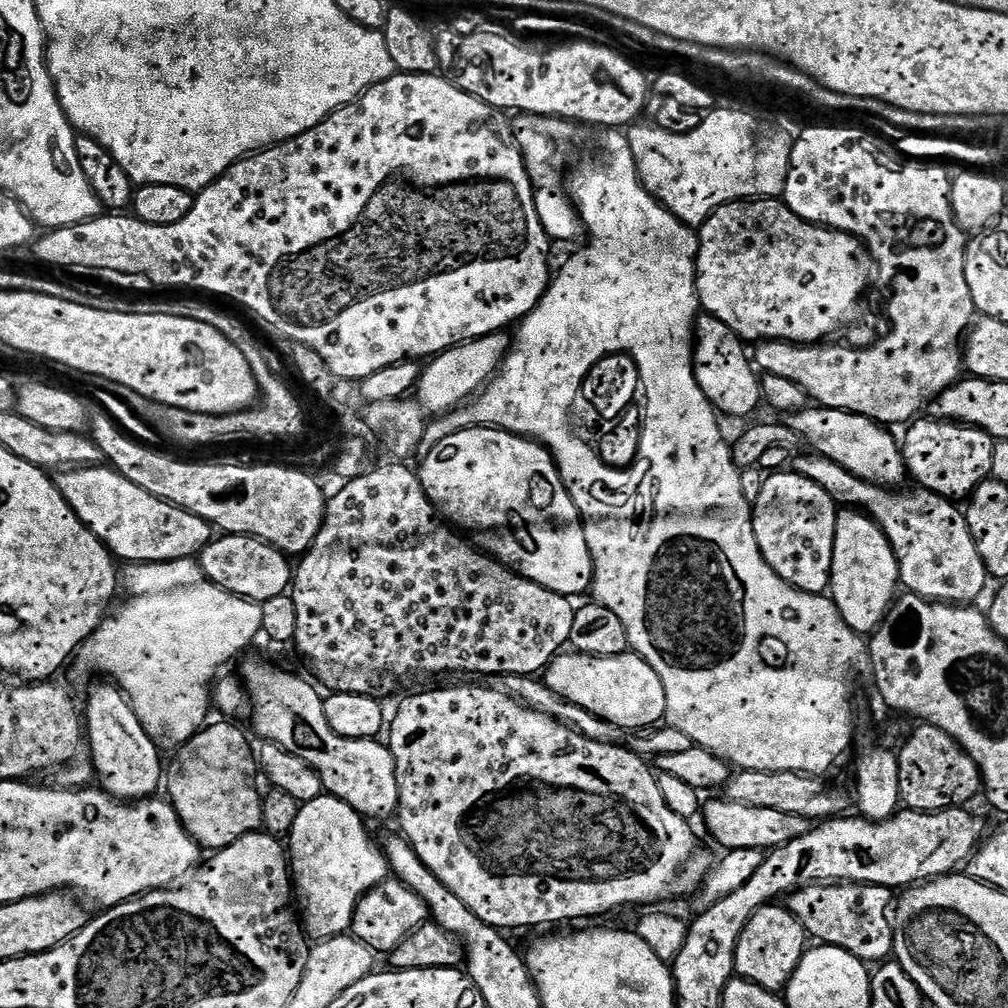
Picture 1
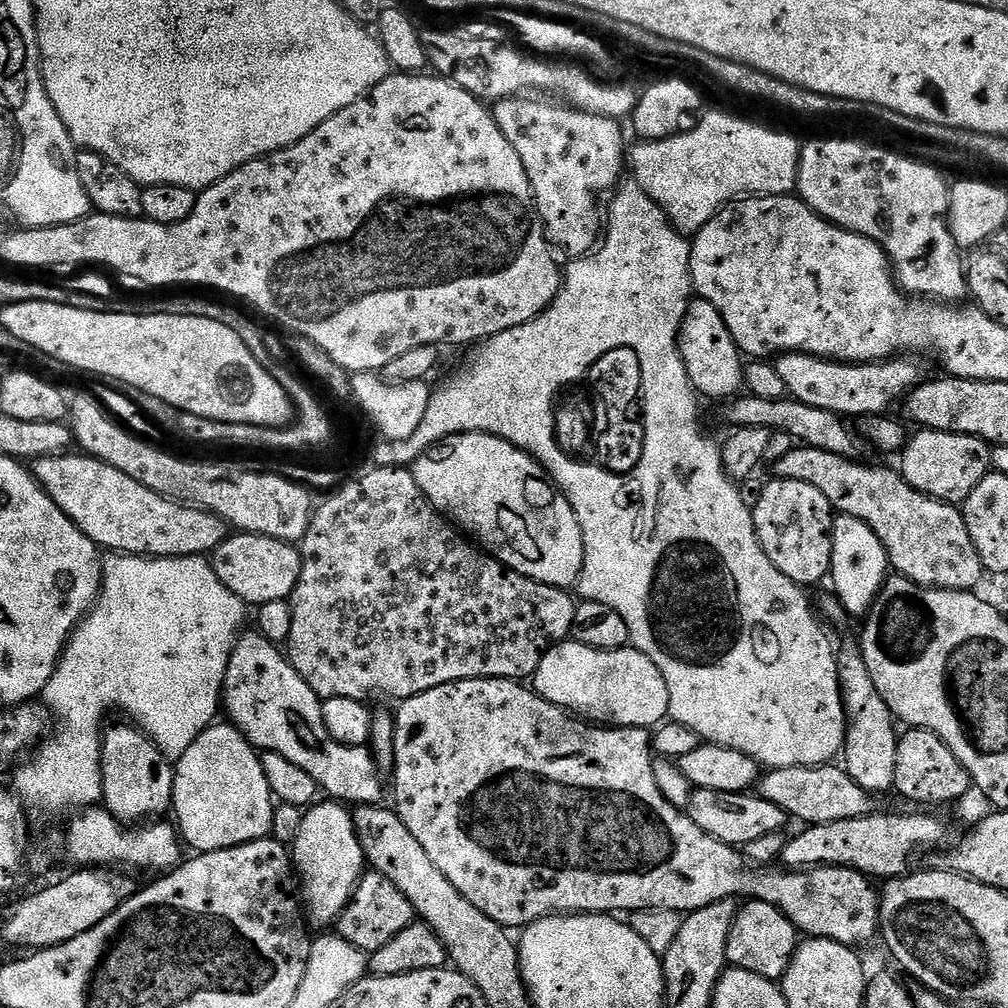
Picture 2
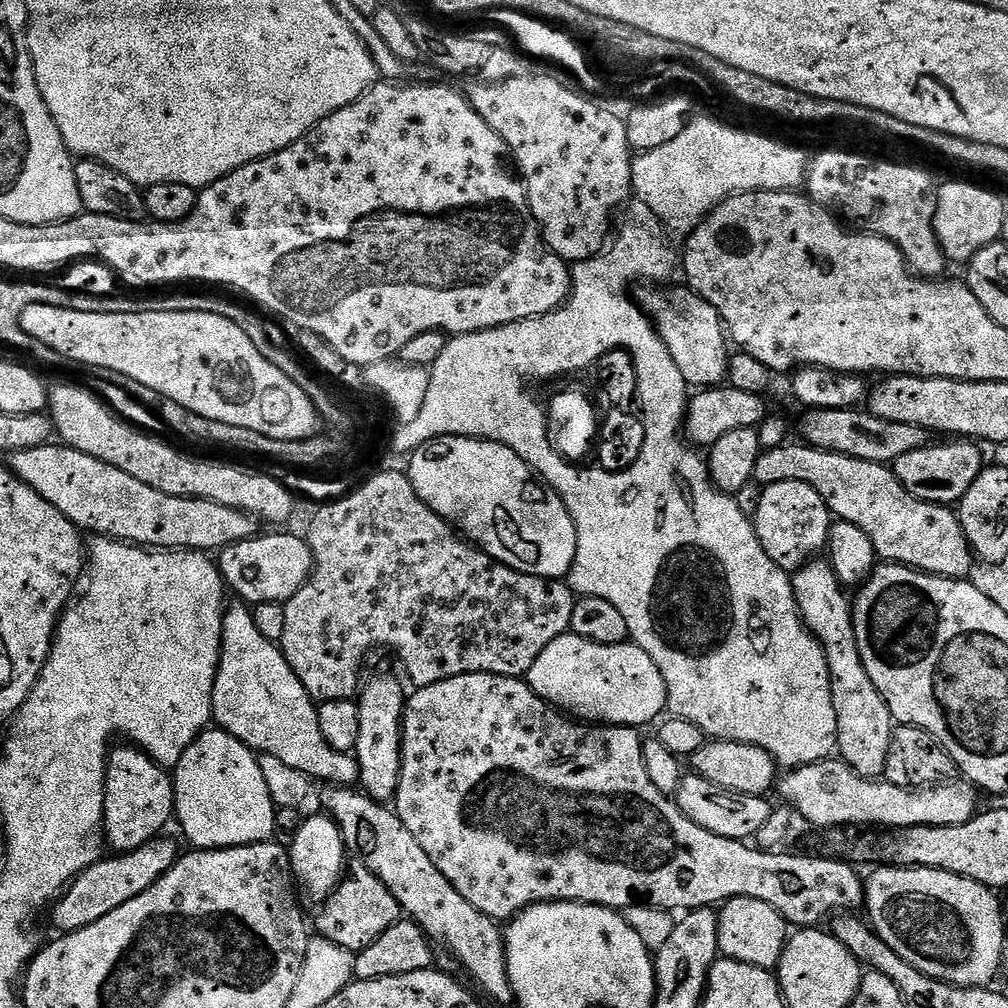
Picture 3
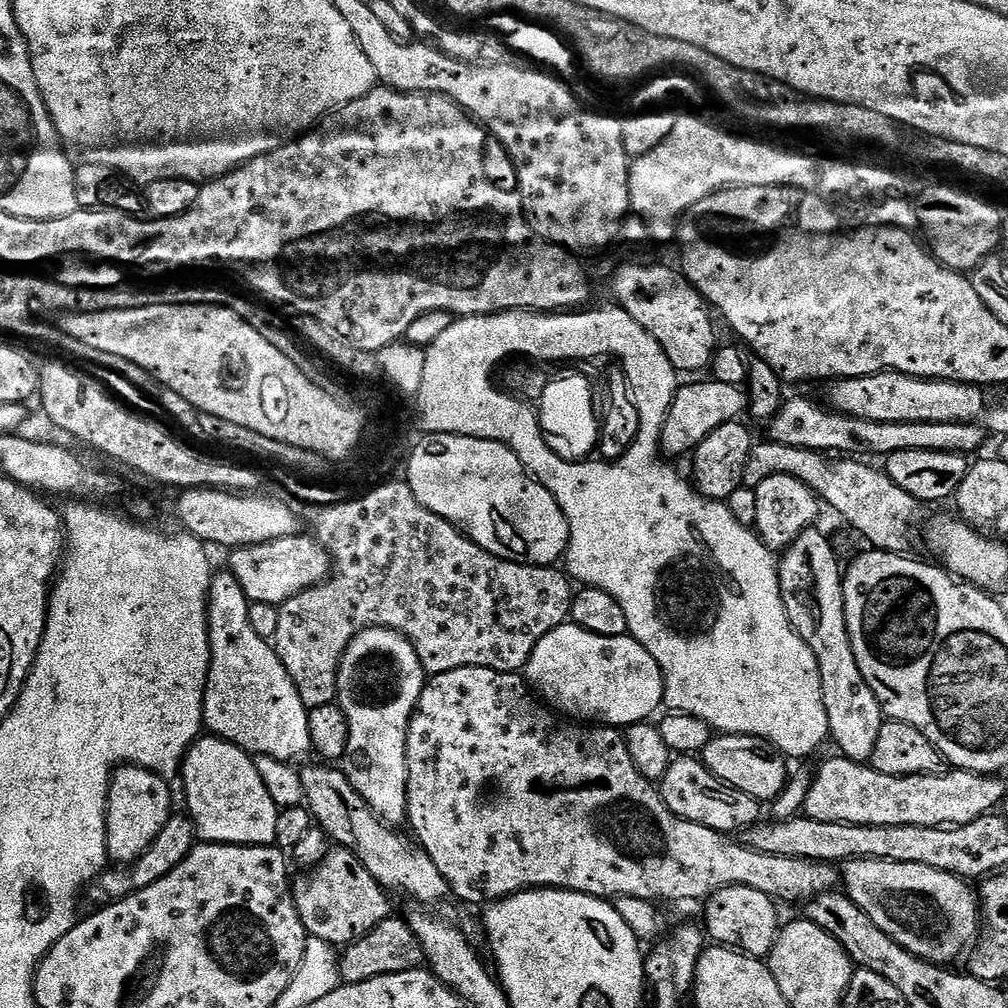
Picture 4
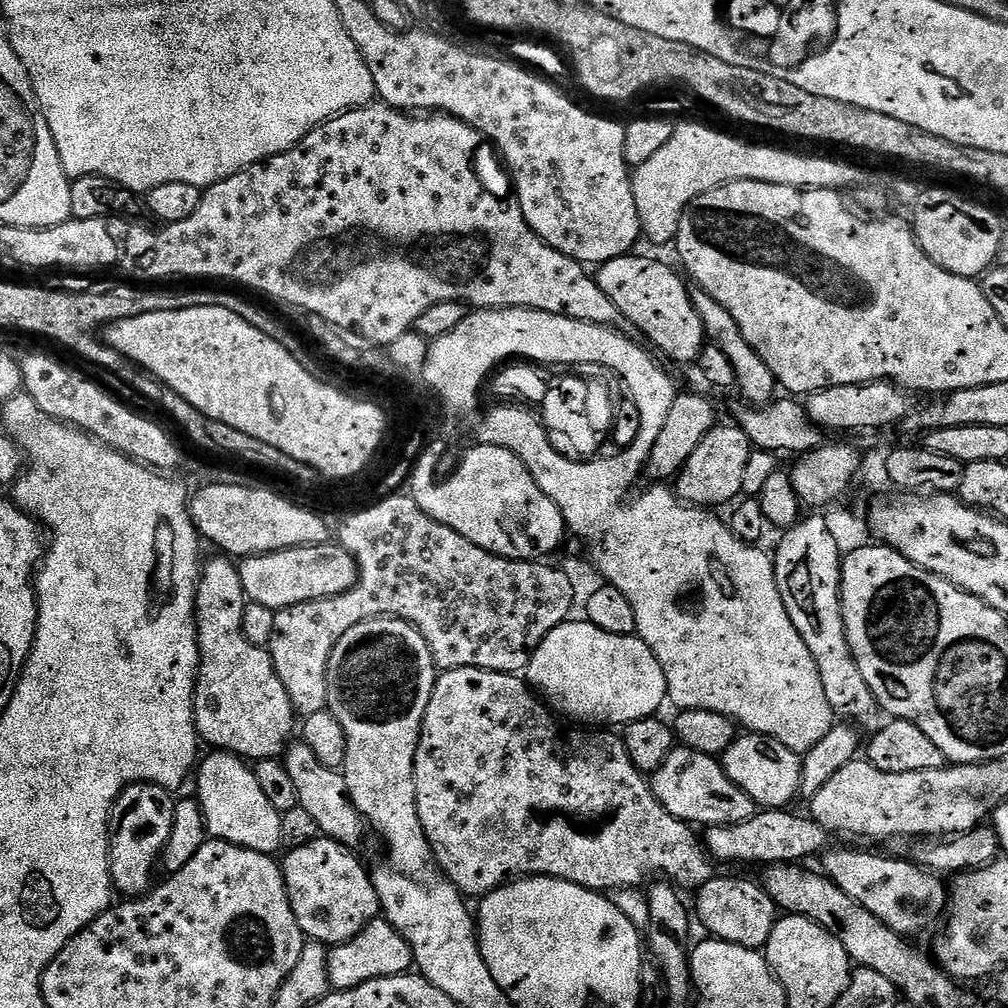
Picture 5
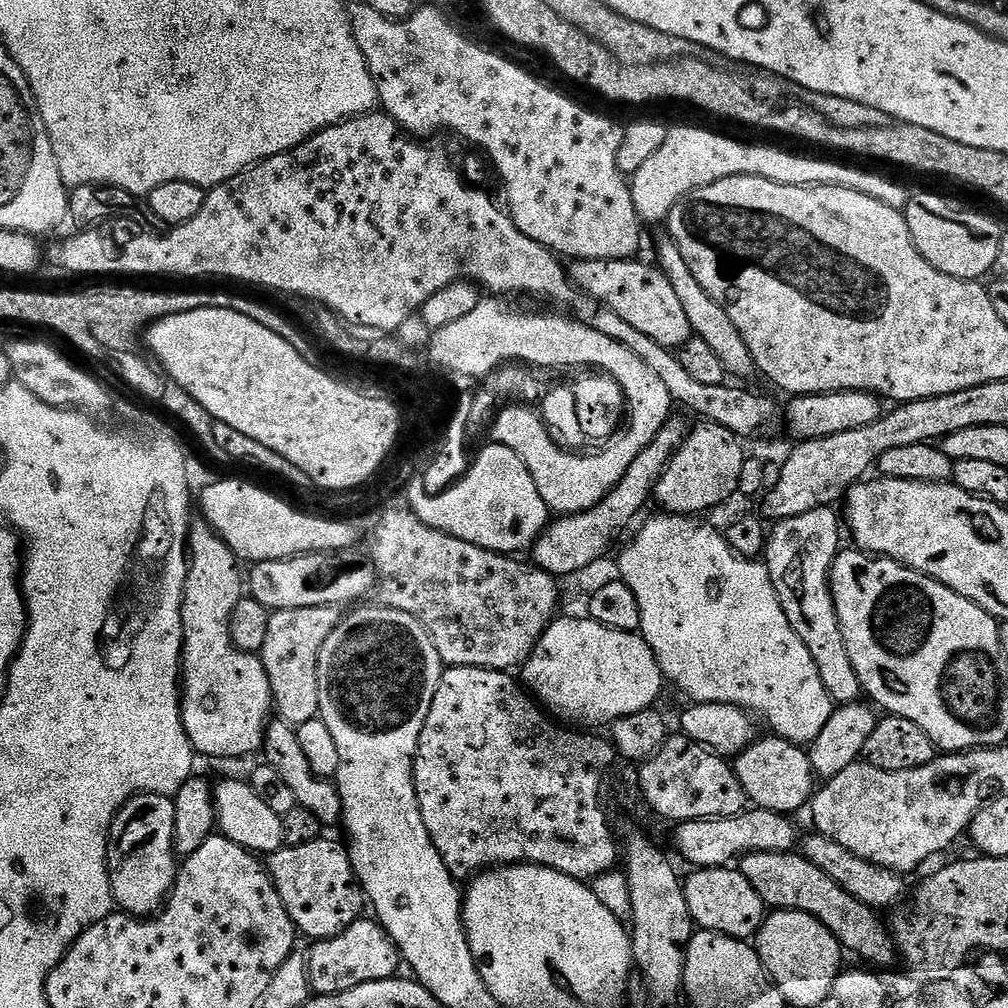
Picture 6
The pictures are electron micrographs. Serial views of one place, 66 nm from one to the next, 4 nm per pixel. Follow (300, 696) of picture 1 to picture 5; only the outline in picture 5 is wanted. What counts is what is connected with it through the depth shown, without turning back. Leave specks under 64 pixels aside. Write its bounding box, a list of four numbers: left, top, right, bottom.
[194,554,298,762]

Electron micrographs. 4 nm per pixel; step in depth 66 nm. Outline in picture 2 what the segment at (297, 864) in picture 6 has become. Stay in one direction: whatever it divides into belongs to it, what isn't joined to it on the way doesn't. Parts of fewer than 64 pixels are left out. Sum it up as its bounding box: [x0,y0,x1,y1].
[334,870,414,954]

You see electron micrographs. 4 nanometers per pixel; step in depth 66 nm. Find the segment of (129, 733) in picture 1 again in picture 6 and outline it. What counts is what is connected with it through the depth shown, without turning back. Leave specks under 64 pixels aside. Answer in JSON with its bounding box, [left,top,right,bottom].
[108,792,178,918]

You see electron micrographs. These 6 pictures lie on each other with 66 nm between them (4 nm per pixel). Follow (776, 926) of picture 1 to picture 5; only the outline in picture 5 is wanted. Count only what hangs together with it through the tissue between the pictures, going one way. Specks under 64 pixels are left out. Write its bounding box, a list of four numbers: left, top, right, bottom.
[694,875,778,949]

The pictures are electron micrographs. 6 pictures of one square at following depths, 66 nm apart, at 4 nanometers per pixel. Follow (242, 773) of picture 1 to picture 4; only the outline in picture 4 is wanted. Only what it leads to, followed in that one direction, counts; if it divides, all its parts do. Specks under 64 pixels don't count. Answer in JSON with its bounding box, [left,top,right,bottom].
[180,736,280,847]

